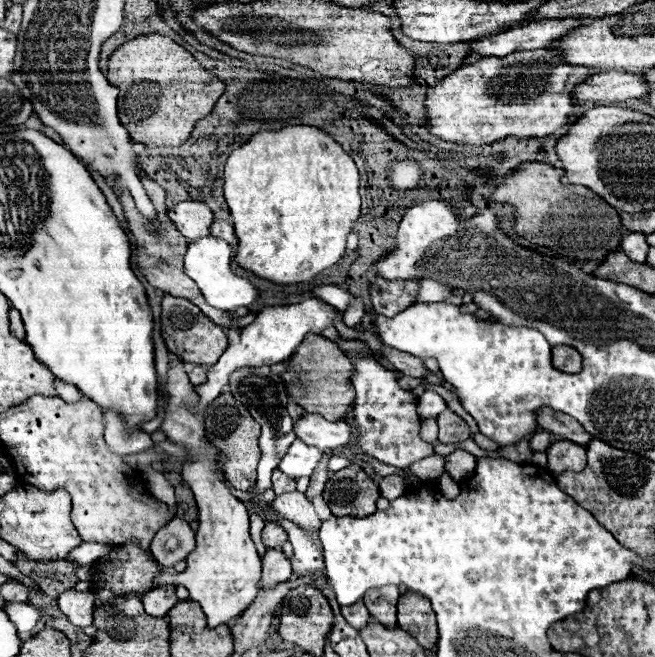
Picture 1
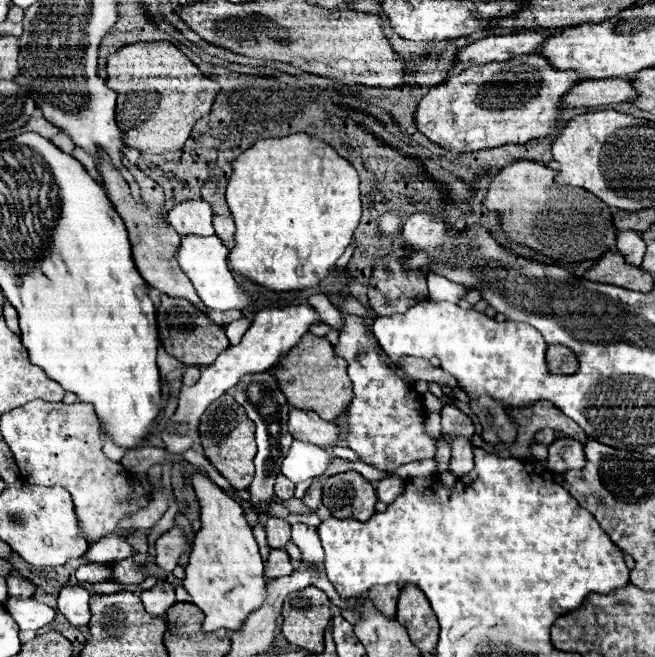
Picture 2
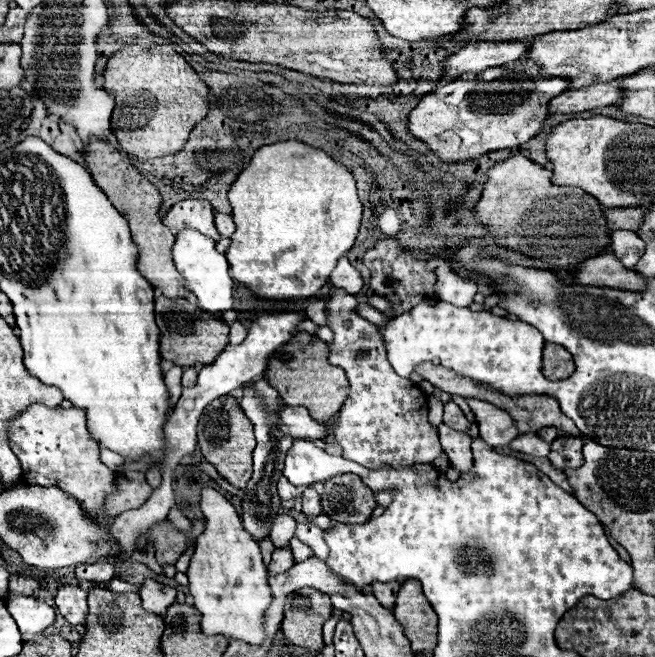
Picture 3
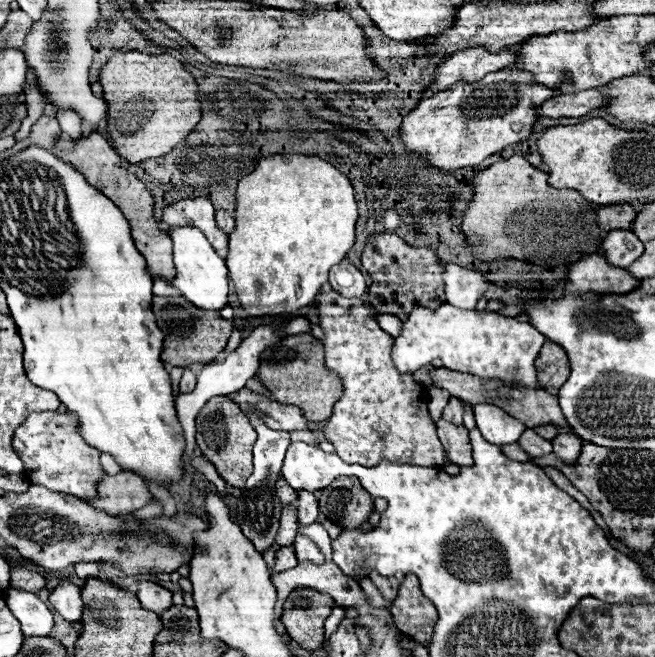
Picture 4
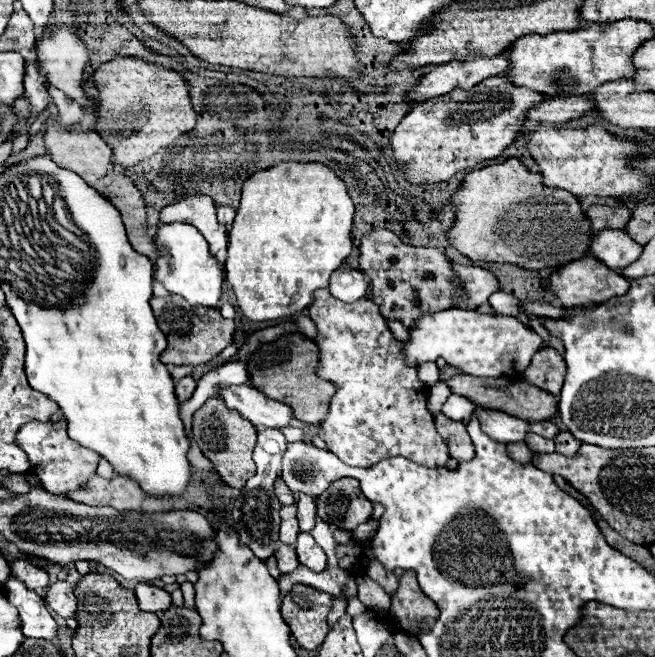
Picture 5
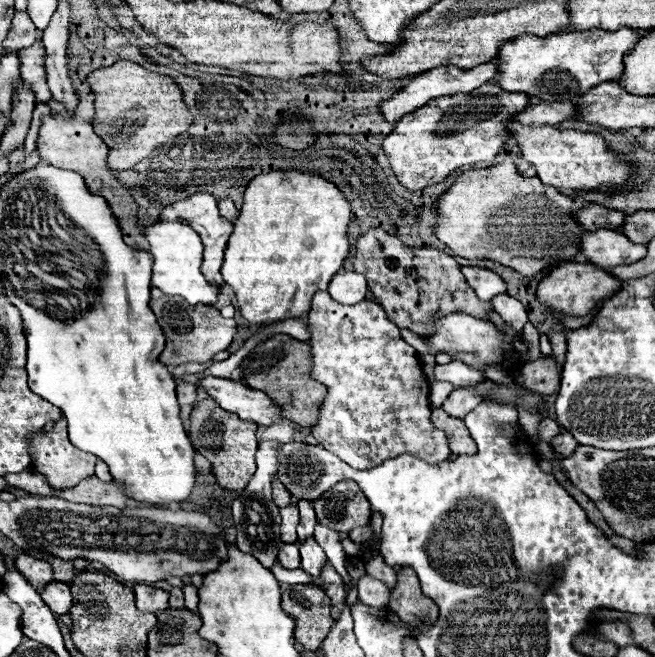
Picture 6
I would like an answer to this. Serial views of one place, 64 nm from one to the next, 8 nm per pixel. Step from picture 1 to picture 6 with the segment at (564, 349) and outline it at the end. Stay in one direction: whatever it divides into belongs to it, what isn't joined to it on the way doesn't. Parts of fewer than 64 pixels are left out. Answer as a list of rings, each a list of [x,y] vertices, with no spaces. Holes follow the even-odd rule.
[[[540,356],[522,366],[516,382],[520,382],[522,386],[526,386],[526,390],[540,396],[556,394],[560,390],[558,362],[554,360],[554,356]]]

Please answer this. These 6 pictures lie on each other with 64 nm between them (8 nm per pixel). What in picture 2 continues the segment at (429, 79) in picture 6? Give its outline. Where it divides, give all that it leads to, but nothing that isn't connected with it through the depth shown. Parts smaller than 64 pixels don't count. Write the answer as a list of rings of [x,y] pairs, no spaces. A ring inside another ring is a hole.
[[[538,28],[538,30],[522,30],[514,34],[488,36],[464,46],[458,52],[456,70],[462,70],[470,64],[488,64],[490,60],[510,60],[516,54],[530,54],[540,48],[550,36],[560,32],[560,28]]]

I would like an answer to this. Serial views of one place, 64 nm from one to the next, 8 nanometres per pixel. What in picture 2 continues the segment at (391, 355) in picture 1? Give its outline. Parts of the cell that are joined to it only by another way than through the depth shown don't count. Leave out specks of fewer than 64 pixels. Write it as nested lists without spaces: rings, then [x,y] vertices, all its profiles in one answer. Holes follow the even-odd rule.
[[[404,356],[400,358],[400,368],[404,370],[406,378],[412,380],[426,380],[426,382],[436,382],[440,386],[458,386],[452,376],[442,372],[442,368],[432,368],[428,360],[424,358],[414,358],[414,356]]]

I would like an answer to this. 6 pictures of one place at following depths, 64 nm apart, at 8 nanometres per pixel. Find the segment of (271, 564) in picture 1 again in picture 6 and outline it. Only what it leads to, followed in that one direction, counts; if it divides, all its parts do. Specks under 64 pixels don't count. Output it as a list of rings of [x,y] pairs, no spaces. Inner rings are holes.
[[[284,544],[280,554],[278,554],[278,562],[282,568],[286,570],[296,570],[300,568],[300,554],[298,554],[298,546],[296,544]]]

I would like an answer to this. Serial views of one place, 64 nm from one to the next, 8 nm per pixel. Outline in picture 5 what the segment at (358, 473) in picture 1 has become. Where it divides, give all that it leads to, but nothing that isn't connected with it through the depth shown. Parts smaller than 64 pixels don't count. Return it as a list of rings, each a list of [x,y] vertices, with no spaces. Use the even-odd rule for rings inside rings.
[[[340,478],[316,498],[318,516],[330,526],[354,530],[372,516],[372,502],[362,494],[358,480]]]

